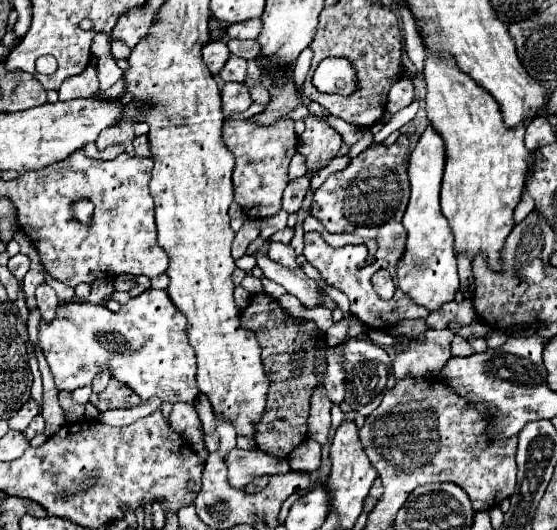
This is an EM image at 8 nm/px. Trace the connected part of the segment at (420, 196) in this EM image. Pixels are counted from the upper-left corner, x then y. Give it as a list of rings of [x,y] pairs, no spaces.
[[[431,126],[419,138],[415,150],[409,156],[409,180],[411,180],[411,198],[403,216],[403,226],[407,230],[405,252],[397,262],[397,280],[399,288],[411,296],[417,304],[427,310],[437,310],[443,302],[453,300],[459,288],[457,260],[453,248],[453,232],[447,218],[439,208],[439,188],[443,176],[443,140],[433,132]]]

